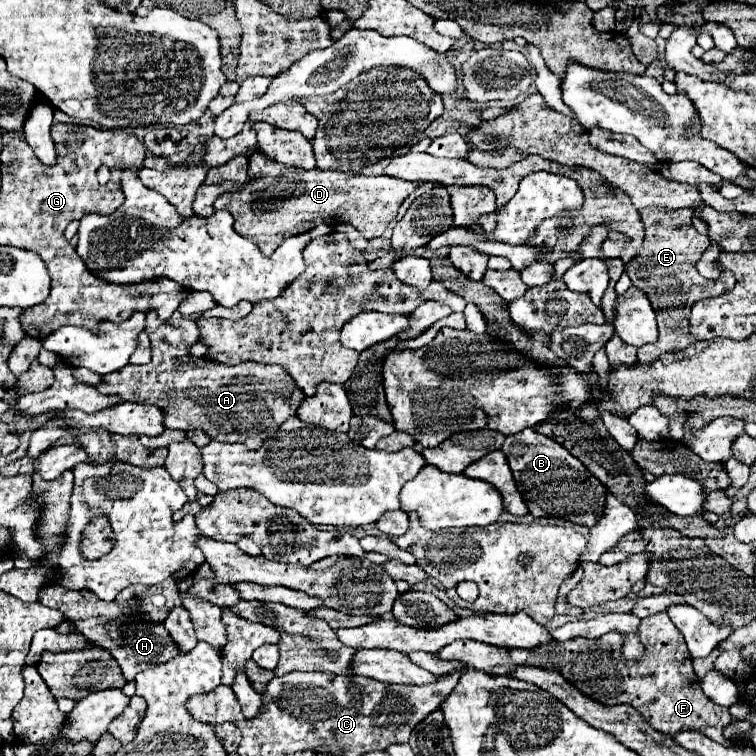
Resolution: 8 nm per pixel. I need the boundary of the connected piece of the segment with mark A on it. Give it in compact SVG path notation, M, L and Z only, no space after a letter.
M148 311L146 313L146 333L150 337L150 345L152 345L152 361L148 365L131 365L128 363L122 369L108 373L102 377L100 385L96 389L100 389L100 393L108 395L108 393L118 393L124 401L134 401L134 403L146 403L146 405L156 405L160 409L164 409L164 421L166 421L166 429L182 429L182 431L190 431L190 429L200 429L204 433L218 433L218 435L208 435L210 439L216 439L216 441L224 441L224 443L244 443L248 445L250 449L260 449L262 443L266 439L270 439L276 429L296 413L300 401L304 399L304 393L298 391L296 383L288 377L288 373L278 367L278 365L260 365L260 363L254 363L254 361L246 361L246 363L238 363L238 365L224 365L224 363L218 363L218 361L210 361L210 359L204 359L204 357L192 357L190 351L188 351L188 345L192 347L194 343L200 341L200 331L198 331L198 325L192 321L192 319L184 319L184 317L172 317L168 321L162 321L158 319L156 311Z

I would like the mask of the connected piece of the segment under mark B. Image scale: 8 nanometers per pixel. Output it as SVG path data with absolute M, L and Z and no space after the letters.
M524 429L520 433L508 435L502 451L510 463L518 491L534 517L562 517L588 529L600 521L606 509L606 485L600 483L598 477L594 477L582 465L582 461L570 455L554 439L544 437L534 429Z

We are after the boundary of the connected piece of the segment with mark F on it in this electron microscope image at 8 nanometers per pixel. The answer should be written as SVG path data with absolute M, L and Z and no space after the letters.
M666 613L642 619L640 641L646 645L646 655L642 661L624 661L620 657L622 637L618 633L606 633L600 639L568 639L554 645L540 645L536 649L500 649L494 645L484 645L480 641L454 641L442 647L436 657L444 661L462 661L468 667L480 669L492 677L510 675L516 663L538 665L546 669L558 669L572 685L576 685L584 695L604 703L604 705L632 705L654 729L664 735L676 733L680 729L696 729L714 741L732 745L722 737L722 729L732 721L728 707L712 703L704 697L700 679L692 669L692 657L686 649L682 633L672 625Z

